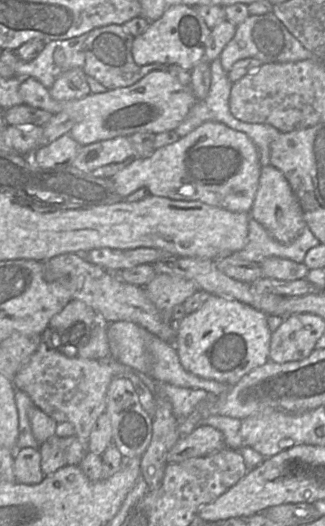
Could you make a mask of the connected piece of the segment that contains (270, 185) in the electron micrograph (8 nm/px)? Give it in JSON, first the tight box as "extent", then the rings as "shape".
{"extent":[250,166,307,244],"shape":[[[262,166],[259,186],[250,211],[250,216],[261,224],[277,241],[288,244],[307,225],[298,198],[284,174],[274,166]]]}

